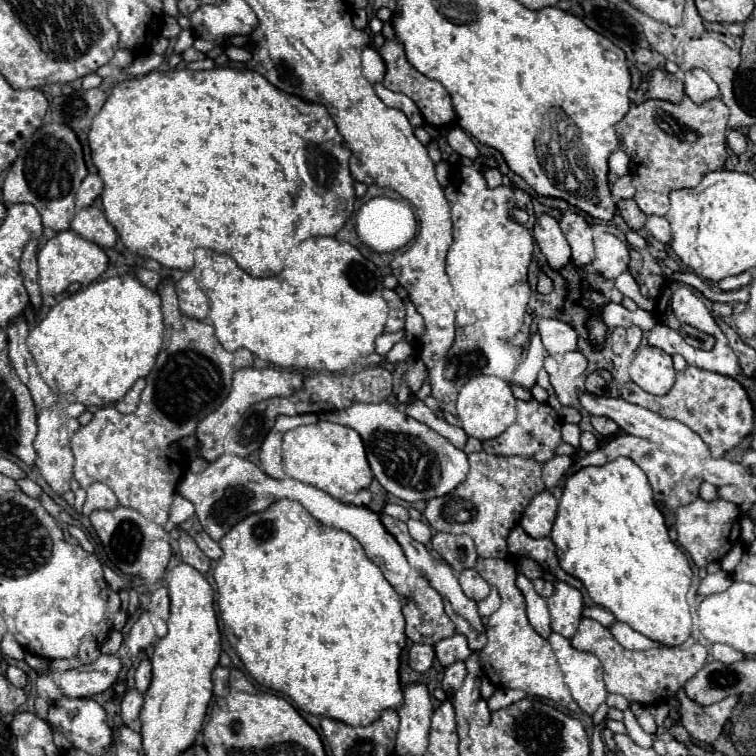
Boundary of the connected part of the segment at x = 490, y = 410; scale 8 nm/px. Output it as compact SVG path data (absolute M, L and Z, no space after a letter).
M479 375L469 379L461 387L457 397L457 415L467 435L477 437L481 441L489 441L501 435L515 421L515 411L517 411L515 405L517 405L517 399L513 397L511 385L505 379L493 377L493 375Z

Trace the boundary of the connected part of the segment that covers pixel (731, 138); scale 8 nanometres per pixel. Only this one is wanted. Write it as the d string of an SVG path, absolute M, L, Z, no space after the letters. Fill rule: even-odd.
M731 129L731 131L729 131L727 143L729 143L729 147L733 149L735 155L745 153L745 149L747 149L747 137L745 137L741 131L737 131L737 129Z

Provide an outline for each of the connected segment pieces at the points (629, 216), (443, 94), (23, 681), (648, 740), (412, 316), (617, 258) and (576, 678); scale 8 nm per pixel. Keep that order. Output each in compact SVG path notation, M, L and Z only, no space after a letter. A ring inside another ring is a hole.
M619 199L619 201L617 201L617 207L619 207L625 223L627 223L631 229L643 229L643 227L645 227L647 215L641 213L639 205L637 205L633 199Z
M389 39L385 41L385 45L379 49L381 57L385 59L387 63L387 75L383 79L383 85L391 91L399 91L399 93L405 93L407 97L413 99L413 103L421 109L425 121L433 127L439 127L439 125L451 125L455 121L455 109L453 109L453 103L451 103L451 97L447 93L447 89L439 83L439 81L433 81L425 75L421 75L419 71L415 71L403 57L403 45L399 39Z
M9 667L9 669L7 669L7 679L9 679L15 687L25 687L25 685L27 685L27 675L25 675L19 667Z
M631 709L625 711L623 723L625 723L625 727L627 727L627 735L629 735L637 745L641 745L641 747L651 747L651 745L653 745L653 737L647 735L647 733L639 727L639 723L637 723L637 719L633 717Z
M407 301L405 305L407 305L407 323L405 323L407 339L415 339L417 335L423 333L423 317L417 313L417 309L411 305L411 301Z
M601 233L595 239L595 261L581 273L603 273L607 279L617 279L629 267L629 245L611 233Z
M551 633L549 643L557 655L565 683L573 695L573 701L587 713L593 715L595 709L605 703L607 689L603 683L601 661L587 651L579 651L569 639L559 633Z

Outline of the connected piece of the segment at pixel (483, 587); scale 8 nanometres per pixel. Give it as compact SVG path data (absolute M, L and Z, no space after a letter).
M475 569L461 571L459 573L459 583L463 587L463 593L467 597L473 597L475 601L481 601L491 593L491 585Z

